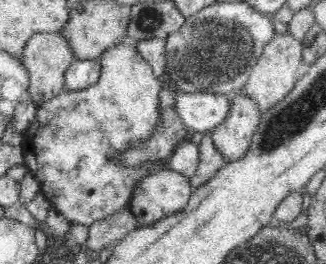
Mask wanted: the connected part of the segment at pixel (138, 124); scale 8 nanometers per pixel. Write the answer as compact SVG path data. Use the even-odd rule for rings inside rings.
M127 40L110 46L98 56L97 61L100 63L97 83L85 91L63 89L56 98L37 106L36 120L26 131L21 143L24 164L39 182L39 188L49 197L55 210L70 224L86 227L129 203L138 180L154 172L153 163L143 164L141 168L119 169L116 165L109 165L109 162L114 154L152 133L158 123L158 99L163 90L163 82L155 75L151 65Z

